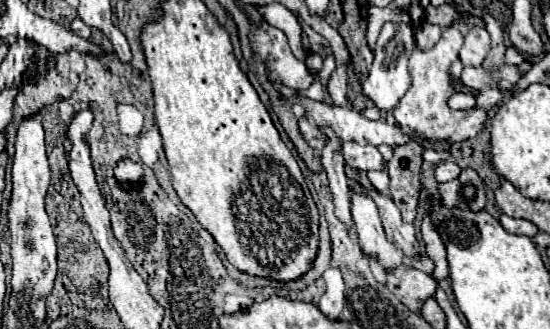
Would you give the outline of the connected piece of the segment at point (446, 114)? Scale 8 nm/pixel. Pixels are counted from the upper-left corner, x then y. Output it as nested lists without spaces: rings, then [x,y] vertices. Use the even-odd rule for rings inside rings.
[[[446,27],[440,41],[430,51],[413,51],[408,61],[411,75],[410,89],[400,99],[400,103],[394,109],[394,117],[402,127],[414,129],[416,135],[422,139],[444,139],[444,141],[462,141],[468,137],[474,137],[484,127],[486,111],[484,109],[472,109],[472,111],[452,111],[446,101],[454,93],[450,85],[448,67],[458,59],[458,51],[464,43],[464,35],[456,27]]]

